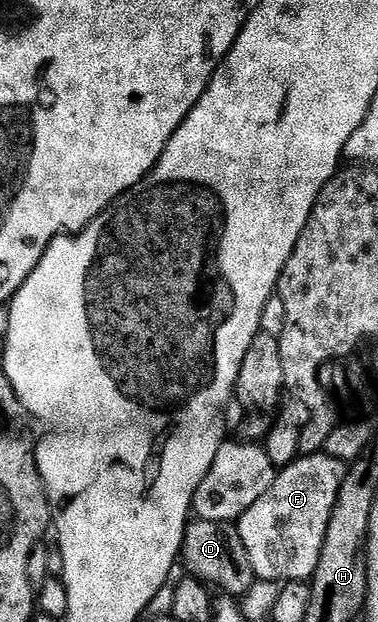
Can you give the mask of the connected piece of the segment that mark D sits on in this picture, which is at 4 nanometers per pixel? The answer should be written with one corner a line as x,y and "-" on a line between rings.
193,518
189,522
188,528
184,531
182,563
188,566
187,574
191,578
200,579
203,583
207,583
209,588
233,597
246,594
250,589
250,585
257,580
254,569
250,565
250,557
246,553
246,545
242,545
239,526
231,523
219,523
218,521

